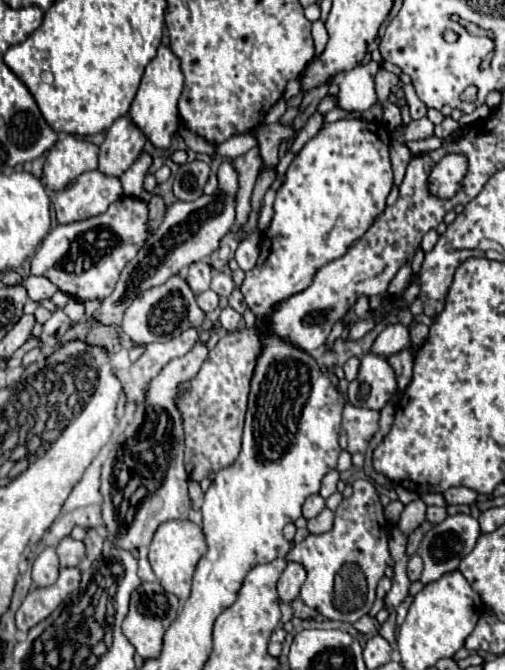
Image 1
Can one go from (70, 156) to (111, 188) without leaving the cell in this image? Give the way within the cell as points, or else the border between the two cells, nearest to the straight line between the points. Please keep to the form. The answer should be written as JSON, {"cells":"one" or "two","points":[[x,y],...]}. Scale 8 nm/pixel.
{"cells":"two","points":[[53,195],[74,183],[74,180],[80,174],[98,169]]}

